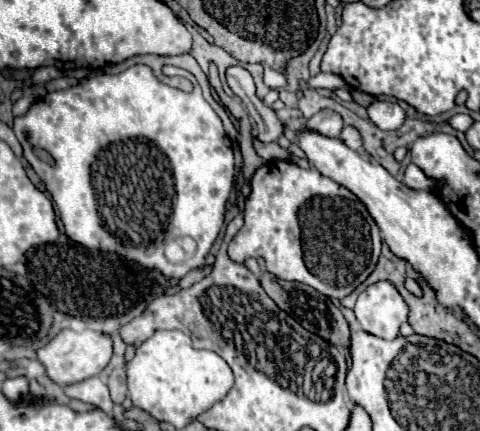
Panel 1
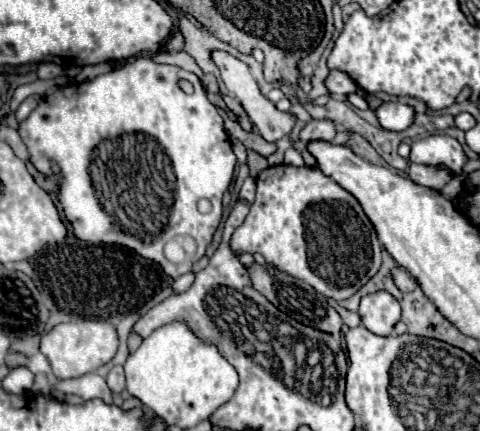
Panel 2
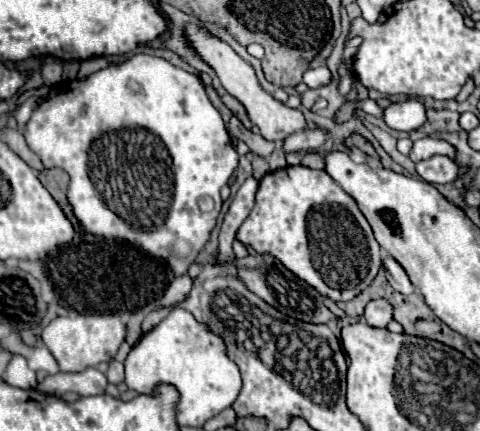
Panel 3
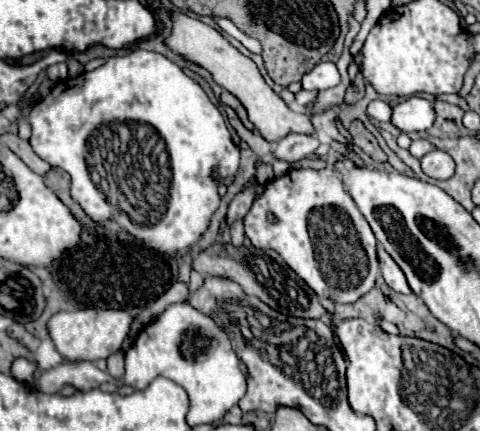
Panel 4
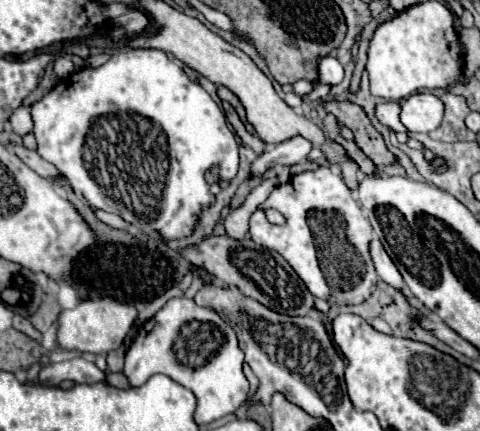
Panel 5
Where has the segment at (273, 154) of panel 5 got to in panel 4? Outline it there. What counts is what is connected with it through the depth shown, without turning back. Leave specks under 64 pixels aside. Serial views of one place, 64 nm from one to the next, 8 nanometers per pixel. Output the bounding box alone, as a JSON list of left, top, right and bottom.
[272,134,320,162]

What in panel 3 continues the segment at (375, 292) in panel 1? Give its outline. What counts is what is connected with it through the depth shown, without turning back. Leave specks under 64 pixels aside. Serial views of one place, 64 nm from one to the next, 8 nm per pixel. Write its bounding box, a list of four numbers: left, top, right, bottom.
[364,300,394,328]

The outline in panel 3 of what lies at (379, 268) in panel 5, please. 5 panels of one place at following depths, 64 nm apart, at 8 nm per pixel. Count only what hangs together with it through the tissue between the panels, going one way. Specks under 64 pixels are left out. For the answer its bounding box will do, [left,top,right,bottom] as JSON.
[384,256,412,294]

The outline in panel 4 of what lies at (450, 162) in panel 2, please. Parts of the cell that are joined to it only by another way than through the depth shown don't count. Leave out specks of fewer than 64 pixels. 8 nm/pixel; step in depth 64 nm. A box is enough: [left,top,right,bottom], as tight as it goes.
[410,140,436,158]

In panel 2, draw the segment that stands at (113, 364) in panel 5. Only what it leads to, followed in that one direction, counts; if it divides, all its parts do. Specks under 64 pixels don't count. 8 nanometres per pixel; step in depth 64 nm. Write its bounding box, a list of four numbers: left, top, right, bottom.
[106,366,126,394]

